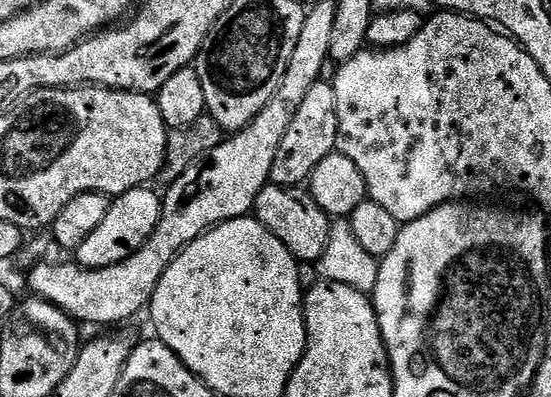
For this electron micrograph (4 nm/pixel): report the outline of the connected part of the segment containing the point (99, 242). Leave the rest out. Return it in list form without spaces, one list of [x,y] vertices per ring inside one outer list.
[[[149,185],[137,186],[117,195],[111,201],[108,216],[104,216],[101,224],[90,233],[88,240],[84,240],[84,244],[80,244],[80,248],[76,251],[77,265],[93,268],[120,264],[120,260],[128,260],[128,256],[132,256],[132,252],[136,252],[140,244],[144,244],[144,240],[152,236],[162,215],[162,198],[156,191],[150,189],[154,188]]]

